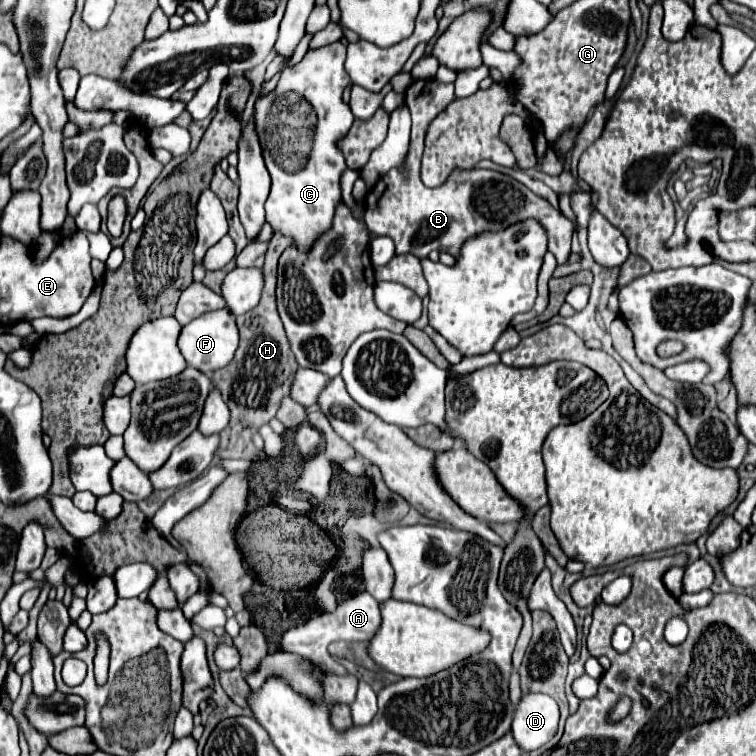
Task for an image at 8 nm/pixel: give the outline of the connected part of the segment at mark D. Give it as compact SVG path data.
M523 694L517 704L511 732L521 750L537 750L547 744L559 722L559 706L547 694Z

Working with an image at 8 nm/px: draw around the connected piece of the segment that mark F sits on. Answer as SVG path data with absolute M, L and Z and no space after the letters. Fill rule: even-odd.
M229 308L207 312L207 314L195 318L195 322L189 322L187 326L183 326L181 336L179 336L179 348L181 348L183 356L187 358L187 364L195 366L203 374L211 374L223 366L227 366L233 360L237 346L239 346L239 330L237 330L235 318Z

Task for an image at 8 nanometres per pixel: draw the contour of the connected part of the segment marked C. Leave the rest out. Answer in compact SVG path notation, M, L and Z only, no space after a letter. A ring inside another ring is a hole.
M341 42L327 44L315 50L309 50L303 60L295 66L287 66L281 72L281 78L273 92L259 96L255 100L255 128L259 134L259 142L263 148L265 166L271 174L271 194L265 202L267 224L273 232L291 238L293 246L299 252L309 252L319 236L323 236L333 226L333 216L337 206L343 202L341 198L341 176L347 170L345 156L339 148L339 140L343 140L353 124L351 108L343 102L343 90L351 82L345 70L347 48Z

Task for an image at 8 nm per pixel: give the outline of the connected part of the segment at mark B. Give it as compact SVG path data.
M417 80L405 92L405 104L411 110L413 128L411 128L411 152L407 154L407 172L389 170L377 184L371 194L365 198L365 222L371 232L379 236L389 236L395 242L395 256L387 266L375 268L377 280L399 282L413 290L419 298L427 296L427 282L423 275L420 260L429 256L431 250L447 252L453 258L461 256L461 248L469 238L475 238L483 232L499 232L509 228L515 222L527 218L537 220L549 238L549 252L555 254L559 264L565 264L571 254L571 236L575 226L559 210L555 210L547 200L533 194L521 182L515 182L511 176L503 176L495 170L469 168L469 172L455 170L447 182L439 188L427 188L421 182L421 156L425 146L425 134L429 124L455 100L453 84L439 84L435 80Z

